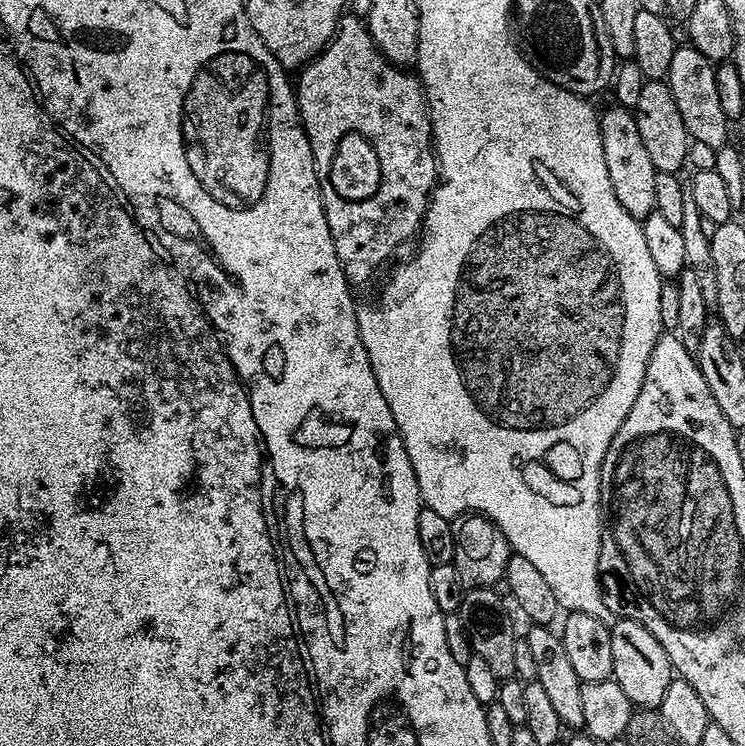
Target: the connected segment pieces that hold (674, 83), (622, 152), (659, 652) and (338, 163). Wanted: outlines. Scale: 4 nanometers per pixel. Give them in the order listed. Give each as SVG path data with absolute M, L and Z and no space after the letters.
M678 46L674 50L674 59L670 62L670 70L666 77L670 86L670 94L674 94L674 103L678 106L678 114L682 114L682 122L686 126L689 137L701 144L701 149L715 150L729 143L728 115L722 110L722 101L718 99L718 82L716 81L716 64L707 60L704 55L691 46Z
M608 108L599 113L600 133L602 134L602 154L606 157L606 170L610 173L610 186L614 186L614 194L626 214L630 214L635 220L644 221L651 212L656 210L654 202L654 178L657 171L654 162L650 162L650 153L646 151L646 145L642 143L642 133L638 130L635 111L628 108Z
M618 620L611 625L610 634L610 647L614 653L612 679L618 686L622 686L622 691L626 693L626 698L630 698L633 706L656 708L666 694L666 686L670 686L674 679L670 658L666 650L662 650L658 638L654 638L654 634L646 630L646 626L642 626L637 620Z
M355 14L341 15L336 32L332 35L332 41L299 69L298 76L300 81L297 79L294 84L296 107L300 110L300 123L304 126L304 133L310 142L310 150L314 154L314 170L318 174L326 222L330 226L330 238L334 238L334 254L338 254L338 262L349 285L364 284L403 244L410 243L412 239L413 243L421 235L424 226L424 215L428 209L428 202L432 199L432 189L435 188L438 179L436 150L432 146L432 115L428 113L428 99L424 96L424 86L420 82L419 75L393 64L381 54L374 38L368 33L367 23Z

